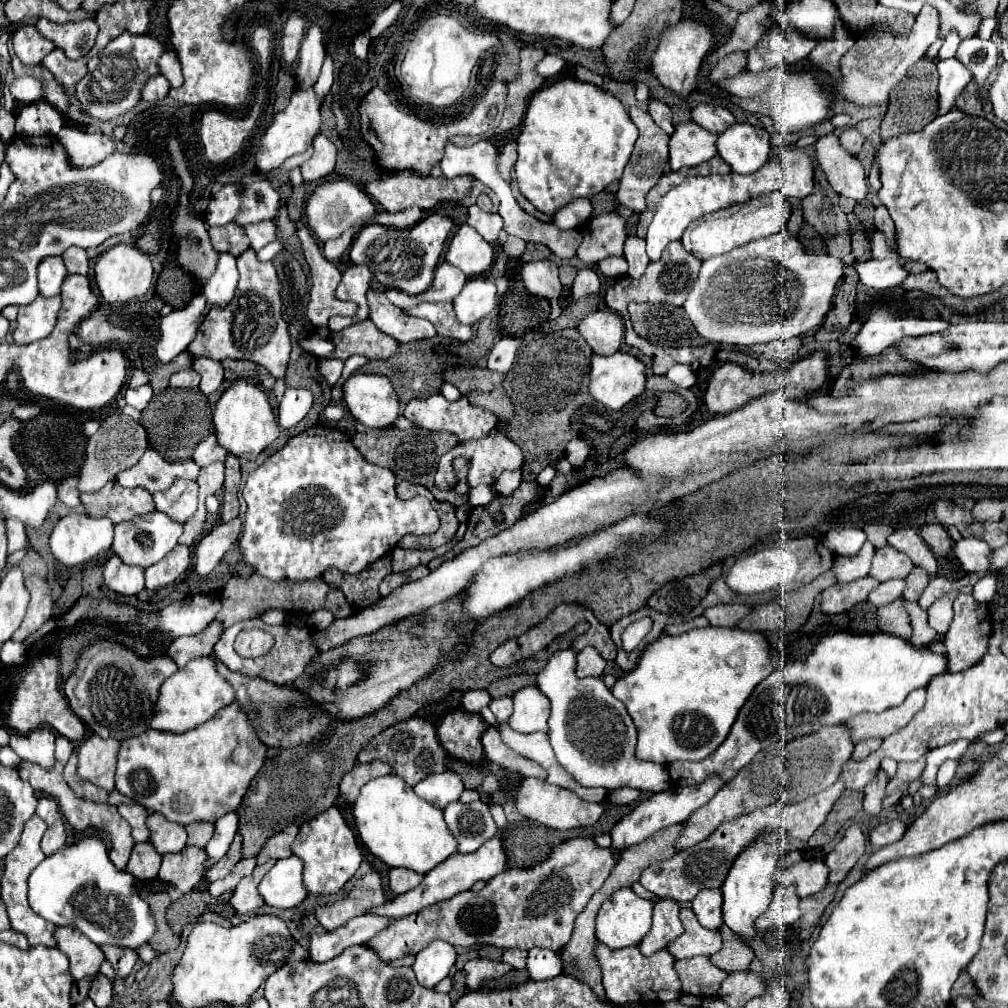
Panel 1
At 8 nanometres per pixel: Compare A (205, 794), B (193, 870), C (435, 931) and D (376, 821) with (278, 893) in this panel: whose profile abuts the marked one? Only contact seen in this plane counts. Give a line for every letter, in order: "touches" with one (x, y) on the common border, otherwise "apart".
A: apart
B: apart
C: apart
D: apart

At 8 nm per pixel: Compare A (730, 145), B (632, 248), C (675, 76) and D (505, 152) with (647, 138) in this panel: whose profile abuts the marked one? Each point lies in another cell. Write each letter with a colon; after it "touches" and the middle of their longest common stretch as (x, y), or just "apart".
A: apart
B: apart
C: apart
D: apart

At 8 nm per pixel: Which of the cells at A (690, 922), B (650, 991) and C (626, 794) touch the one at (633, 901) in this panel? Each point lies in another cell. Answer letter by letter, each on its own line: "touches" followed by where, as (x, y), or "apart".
A: apart
B: touches (615, 948)
C: apart

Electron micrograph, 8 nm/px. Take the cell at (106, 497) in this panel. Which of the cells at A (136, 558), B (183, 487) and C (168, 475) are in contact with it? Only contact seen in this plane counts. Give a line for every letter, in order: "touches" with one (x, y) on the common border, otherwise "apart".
A: touches (135, 517)
B: touches (154, 502)
C: touches (134, 487)

